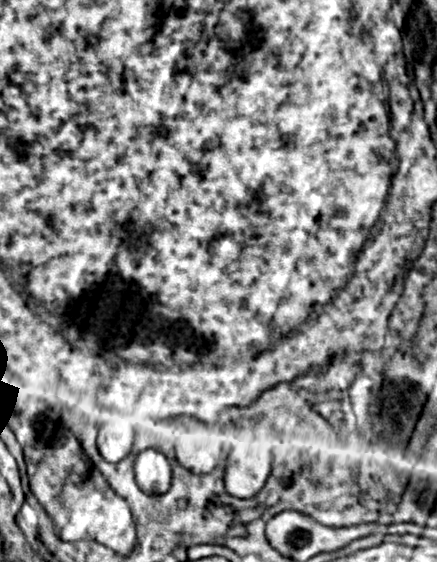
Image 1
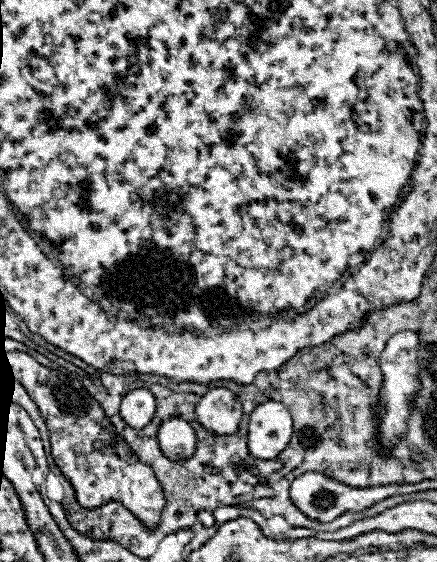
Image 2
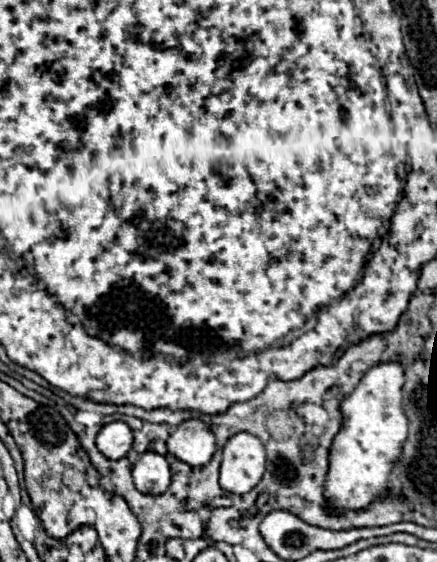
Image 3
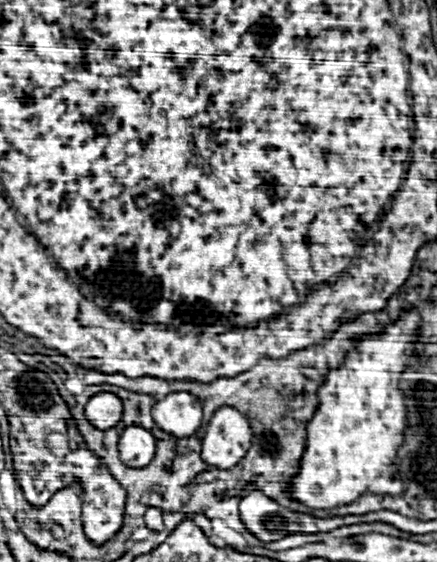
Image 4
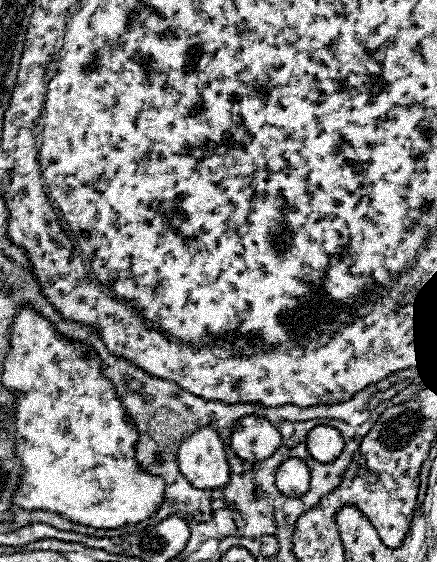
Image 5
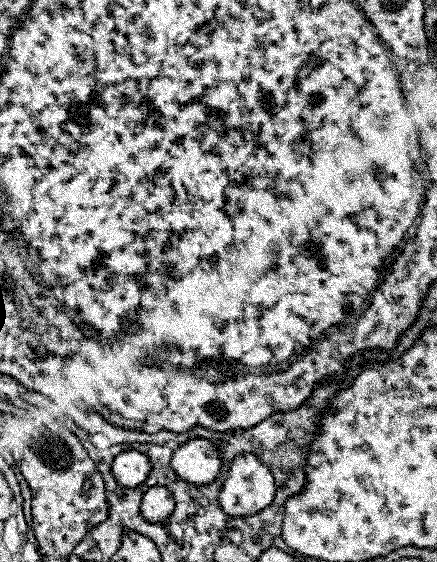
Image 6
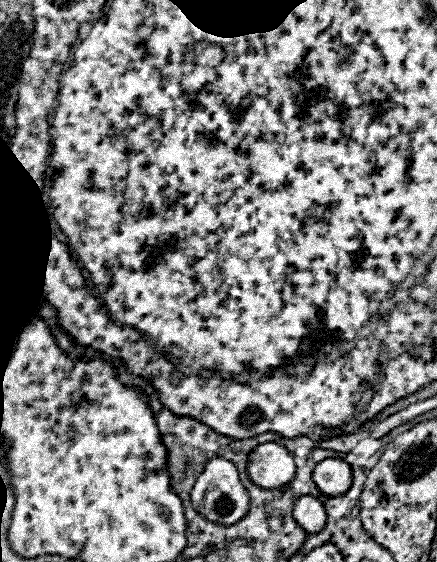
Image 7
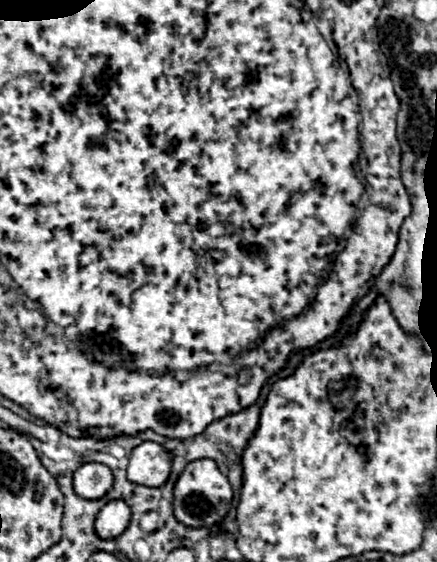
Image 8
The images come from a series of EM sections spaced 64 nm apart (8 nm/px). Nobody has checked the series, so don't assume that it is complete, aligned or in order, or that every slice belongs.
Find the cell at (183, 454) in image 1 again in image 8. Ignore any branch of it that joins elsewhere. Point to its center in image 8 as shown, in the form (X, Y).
(150, 466)

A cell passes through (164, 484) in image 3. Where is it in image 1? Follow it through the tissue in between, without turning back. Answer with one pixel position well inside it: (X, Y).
(152, 473)

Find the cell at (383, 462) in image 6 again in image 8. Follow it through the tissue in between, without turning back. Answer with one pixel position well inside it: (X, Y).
(309, 498)

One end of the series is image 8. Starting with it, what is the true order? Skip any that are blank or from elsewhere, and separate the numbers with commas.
8, 7, 6, 5, 4, 3, 2, 1

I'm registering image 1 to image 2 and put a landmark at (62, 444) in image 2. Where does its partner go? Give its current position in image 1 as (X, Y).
(38, 476)

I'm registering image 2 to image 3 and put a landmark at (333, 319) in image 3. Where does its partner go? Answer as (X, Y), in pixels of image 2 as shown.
(353, 280)

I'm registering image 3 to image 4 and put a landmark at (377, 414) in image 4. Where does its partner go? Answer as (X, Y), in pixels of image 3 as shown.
(389, 427)

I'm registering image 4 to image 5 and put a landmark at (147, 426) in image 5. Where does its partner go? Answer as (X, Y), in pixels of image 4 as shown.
(284, 406)

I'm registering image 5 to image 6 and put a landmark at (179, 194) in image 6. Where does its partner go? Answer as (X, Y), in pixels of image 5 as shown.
(276, 160)

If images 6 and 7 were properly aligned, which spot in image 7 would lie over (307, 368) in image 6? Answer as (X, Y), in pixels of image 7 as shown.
(159, 376)

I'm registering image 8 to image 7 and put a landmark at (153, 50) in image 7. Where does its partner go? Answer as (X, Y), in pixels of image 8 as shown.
(256, 49)

